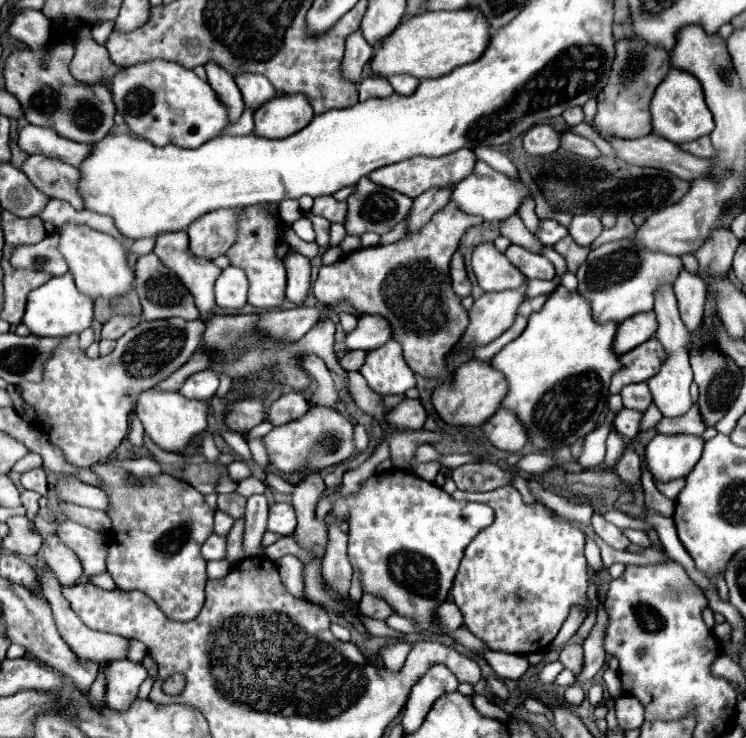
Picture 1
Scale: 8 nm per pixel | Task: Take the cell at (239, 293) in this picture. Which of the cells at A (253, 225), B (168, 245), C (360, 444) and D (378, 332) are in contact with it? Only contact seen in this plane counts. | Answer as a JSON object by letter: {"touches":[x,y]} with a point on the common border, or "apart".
{"A":{"touches":[246,278]},"B":{"touches":[214,290]},"C":"apart","D":"apart"}

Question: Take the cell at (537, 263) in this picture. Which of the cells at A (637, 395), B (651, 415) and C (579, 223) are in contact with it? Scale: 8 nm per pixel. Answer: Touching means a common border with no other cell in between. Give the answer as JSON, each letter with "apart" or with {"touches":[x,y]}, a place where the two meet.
{"A":"apart","B":"apart","C":"apart"}

